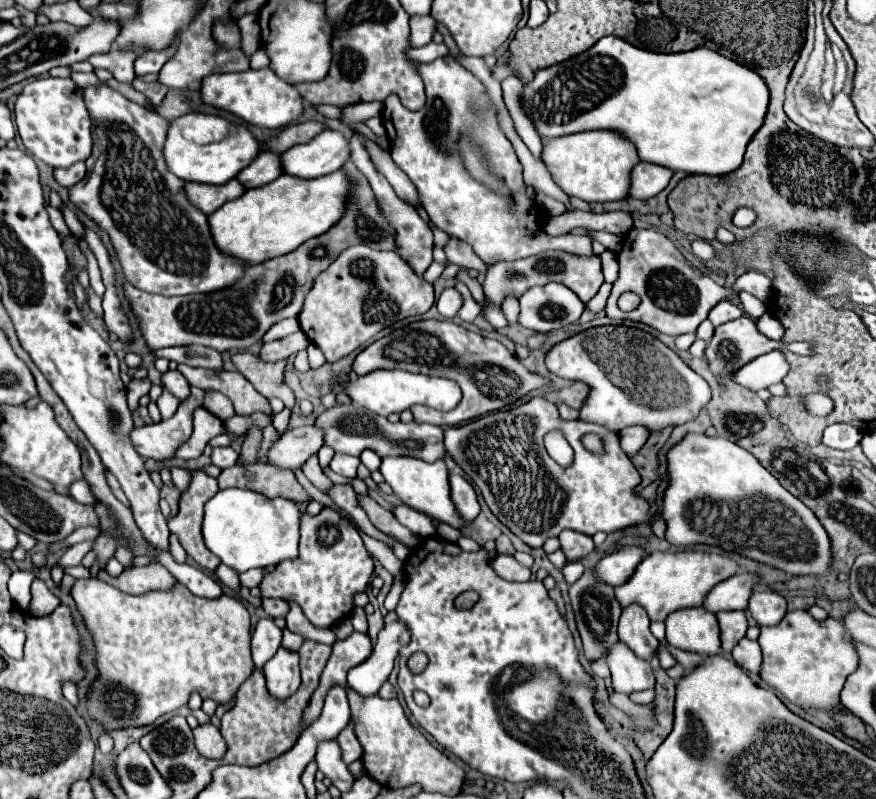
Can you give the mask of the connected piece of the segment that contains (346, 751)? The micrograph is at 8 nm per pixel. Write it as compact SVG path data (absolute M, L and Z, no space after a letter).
M351 722L351 724L349 724L349 726L339 734L337 742L339 742L339 746L341 746L341 758L343 758L343 762L345 762L345 764L351 764L351 762L355 762L355 760L359 760L359 758L361 758L363 750L361 750L359 740L355 738L353 722Z

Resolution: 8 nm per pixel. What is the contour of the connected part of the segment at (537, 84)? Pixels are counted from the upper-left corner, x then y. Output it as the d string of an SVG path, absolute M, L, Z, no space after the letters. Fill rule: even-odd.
M605 36L587 52L539 70L535 80L525 84L523 106L535 122L539 136L557 138L581 130L615 130L637 144L639 158L645 162L663 164L687 174L721 176L741 166L751 136L763 124L769 106L769 88L755 70L709 48L659 54L635 48L617 36Z

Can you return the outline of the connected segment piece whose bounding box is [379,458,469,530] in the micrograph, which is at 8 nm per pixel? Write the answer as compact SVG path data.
M383 458L379 470L385 476L385 482L393 488L393 492L409 508L413 508L429 518L435 518L439 522L445 522L457 530L463 530L465 526L469 526L469 522L463 520L463 516L455 510L455 504L451 500L449 474L447 474L447 466L443 460L423 462L423 460L415 460L415 458Z

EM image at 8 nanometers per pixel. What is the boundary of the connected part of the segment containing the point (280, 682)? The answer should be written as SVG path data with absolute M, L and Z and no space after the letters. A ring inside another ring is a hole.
M281 646L277 654L265 664L265 678L267 678L267 688L275 698L291 696L301 684L299 652Z

